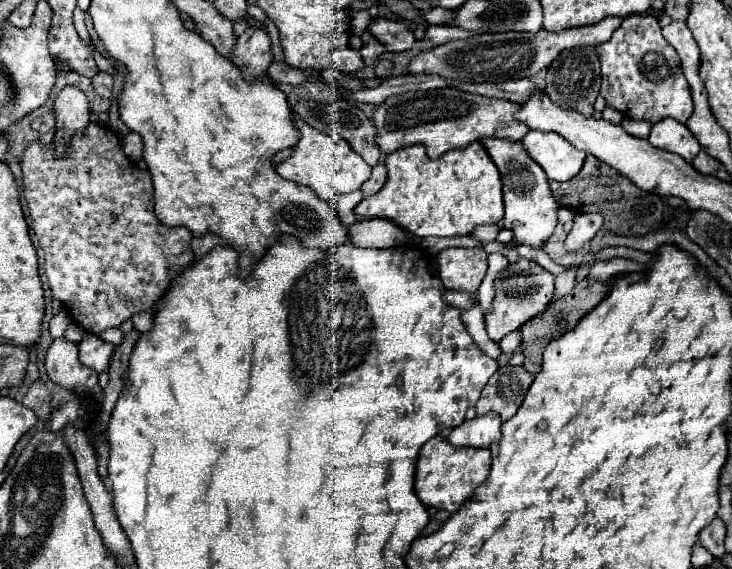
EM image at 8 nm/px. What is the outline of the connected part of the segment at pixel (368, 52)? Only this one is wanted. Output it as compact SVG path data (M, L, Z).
M368 30L362 34L362 42L364 42L364 46L362 46L360 52L362 52L362 58L364 58L366 64L376 62L380 58L380 54L386 52L386 46L380 40L376 40Z

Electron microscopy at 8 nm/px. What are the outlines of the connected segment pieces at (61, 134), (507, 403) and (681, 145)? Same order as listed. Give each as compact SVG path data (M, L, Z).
M64 88L54 100L56 112L56 134L54 134L54 152L62 158L68 152L70 140L74 134L84 132L90 124L90 110L84 92L78 88Z
M502 366L488 380L482 396L476 404L476 414L484 416L488 412L498 412L502 420L510 420L520 408L534 376L524 370L524 366Z
M664 118L652 126L648 142L660 150L680 154L686 162L692 162L700 150L698 140L686 128L686 124L676 122L672 118Z

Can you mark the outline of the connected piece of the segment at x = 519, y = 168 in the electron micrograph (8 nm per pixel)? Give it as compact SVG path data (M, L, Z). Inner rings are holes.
M484 138L484 148L500 170L504 192L504 228L514 232L518 244L526 244L534 250L542 250L558 224L558 202L548 186L544 170L526 154L520 142L508 142L500 138Z

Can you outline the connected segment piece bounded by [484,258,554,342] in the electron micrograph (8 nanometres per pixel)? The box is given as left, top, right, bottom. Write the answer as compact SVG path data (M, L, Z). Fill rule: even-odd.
M522 258L522 260L514 262L514 264L510 264L506 268L506 272L502 272L502 274L508 274L508 276L498 280L498 284L496 284L496 298L492 302L490 312L484 316L486 318L488 336L494 342L500 342L508 332L520 328L524 322L534 318L536 314L540 314L546 308L546 304L550 302L552 292L554 292L554 276L548 270L544 270L542 266L538 266L536 262L532 262L532 260ZM520 278L526 278L528 286L518 284Z

